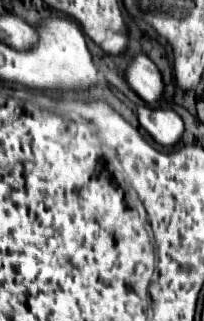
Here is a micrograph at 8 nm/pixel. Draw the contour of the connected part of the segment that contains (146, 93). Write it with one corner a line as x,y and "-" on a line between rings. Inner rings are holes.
145,54
135,56
129,64
127,82
147,104
157,104
163,100
165,84
161,72

